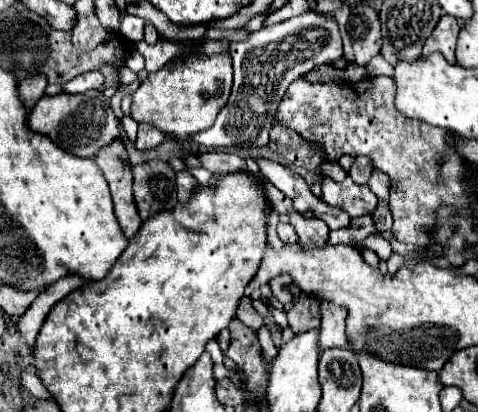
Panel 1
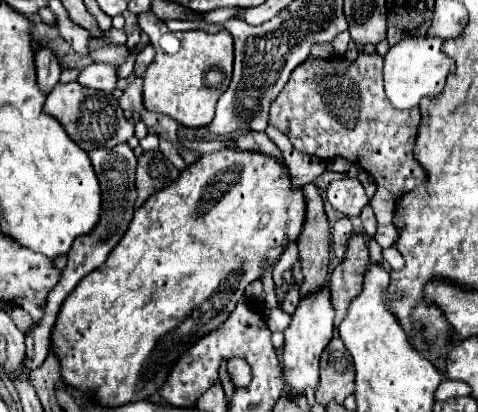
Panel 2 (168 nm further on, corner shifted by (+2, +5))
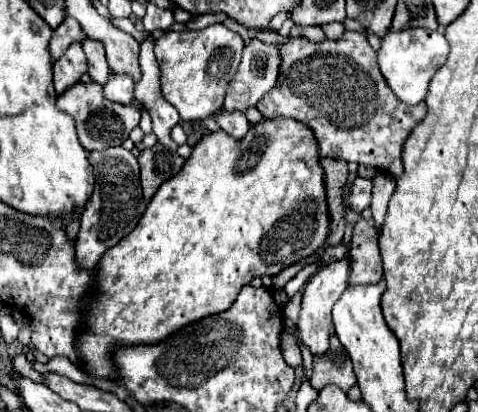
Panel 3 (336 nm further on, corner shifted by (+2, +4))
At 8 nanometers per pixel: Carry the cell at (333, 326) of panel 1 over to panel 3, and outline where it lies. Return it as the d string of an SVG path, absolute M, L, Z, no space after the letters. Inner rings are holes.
M358 220L350 240L350 286L376 284L382 280L382 258L374 220Z

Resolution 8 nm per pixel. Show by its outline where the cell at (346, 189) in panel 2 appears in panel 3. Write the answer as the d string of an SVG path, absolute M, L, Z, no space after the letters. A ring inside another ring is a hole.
M356 178L350 184L350 192L346 196L346 204L360 214L364 208L370 206L370 194L372 194L372 182L368 178Z

